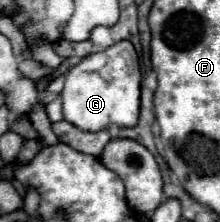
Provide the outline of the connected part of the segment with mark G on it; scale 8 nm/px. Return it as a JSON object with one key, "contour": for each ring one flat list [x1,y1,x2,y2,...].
{"contour":[[118,41,100,53,86,55,68,71,60,97,64,119,82,131,96,133,112,125,134,127,140,111,140,63,134,45]]}

